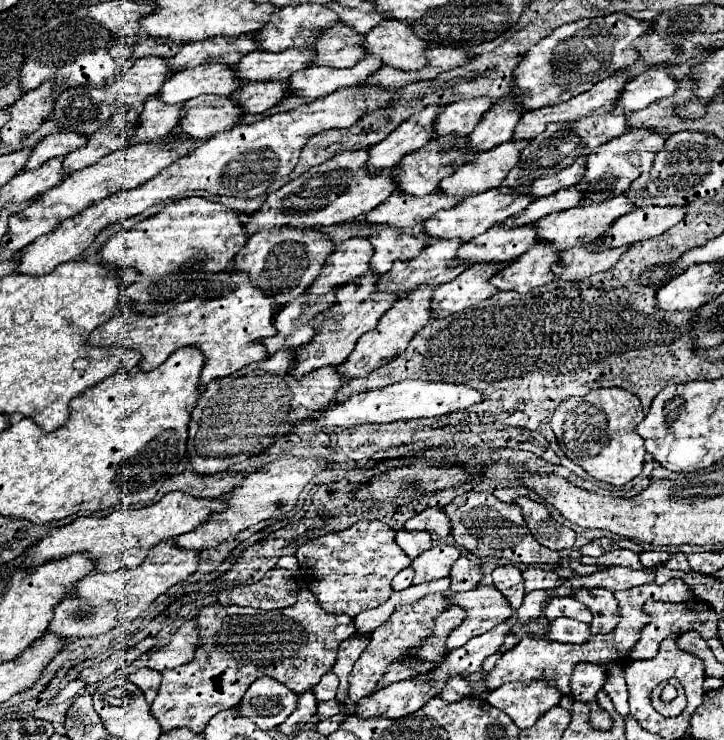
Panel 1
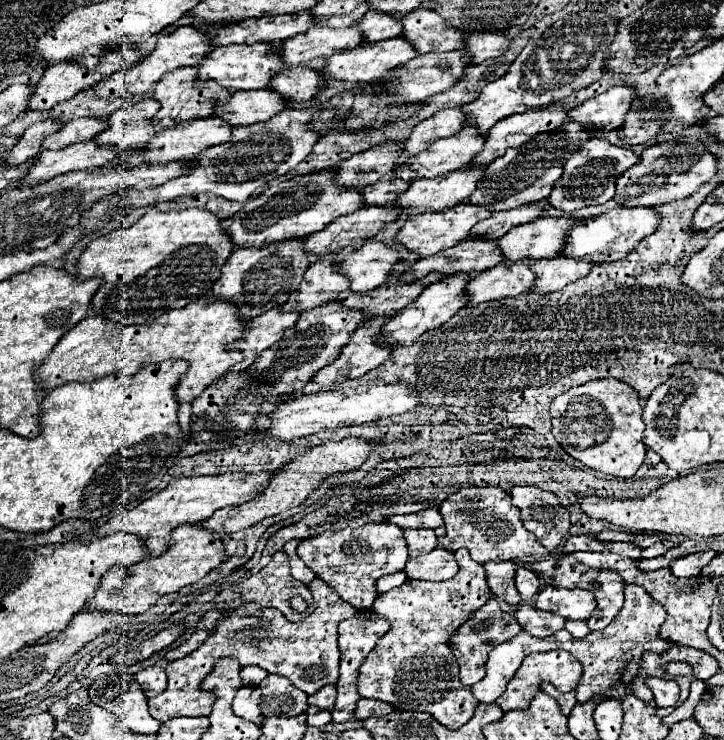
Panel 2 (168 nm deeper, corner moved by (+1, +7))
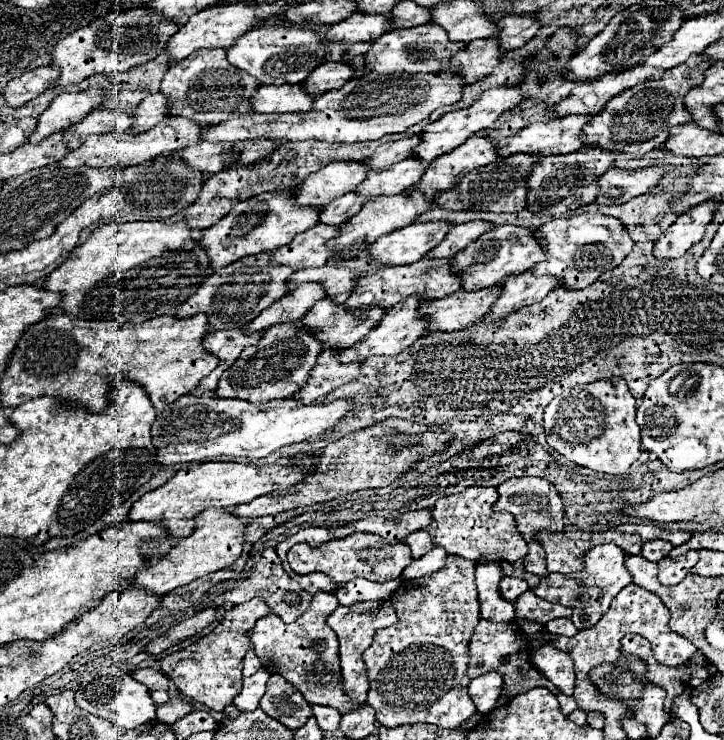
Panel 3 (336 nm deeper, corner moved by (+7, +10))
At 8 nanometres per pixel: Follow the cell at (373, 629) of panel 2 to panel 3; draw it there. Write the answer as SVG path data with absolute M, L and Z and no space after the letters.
M375 600L375 602L359 602L353 606L337 606L337 610L327 618L327 624L335 630L339 644L341 644L341 676L343 676L343 690L347 694L347 698L353 704L365 704L365 694L369 690L369 682L367 682L367 670L363 664L363 652L365 648L373 642L373 636L379 628L391 626L393 622L397 622L393 604L389 600Z

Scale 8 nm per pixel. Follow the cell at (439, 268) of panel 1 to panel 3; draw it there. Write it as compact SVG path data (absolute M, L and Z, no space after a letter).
M321 298L315 306L301 318L309 328L319 328L317 338L329 348L349 348L365 334L377 326L387 310L369 306L365 310L349 310L343 304L335 304L329 298Z

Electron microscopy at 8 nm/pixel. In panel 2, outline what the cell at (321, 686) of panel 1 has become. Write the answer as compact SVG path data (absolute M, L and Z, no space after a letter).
M325 685L319 693L311 695L309 697L309 705L315 705L319 709L327 709L327 711L333 711L335 707L335 697L337 697L337 691L333 685Z

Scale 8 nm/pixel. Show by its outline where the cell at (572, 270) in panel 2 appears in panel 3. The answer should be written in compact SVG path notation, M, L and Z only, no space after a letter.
M525 270L521 274L511 274L503 282L503 292L499 300L493 304L489 316L501 318L521 306L529 306L535 302L541 302L553 288L561 284L555 276L537 276L531 270Z

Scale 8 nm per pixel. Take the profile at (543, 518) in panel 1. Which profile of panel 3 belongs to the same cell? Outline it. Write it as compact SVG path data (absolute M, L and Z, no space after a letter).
M511 478L511 480L503 482L501 486L497 486L497 490L499 490L499 500L497 500L495 508L507 510L515 516L521 536L529 544L529 554L525 556L525 570L531 574L537 574L537 576L545 576L547 574L545 550L537 542L537 534L543 530L547 530L547 532L561 532L563 530L565 512L563 512L561 496L557 494L555 486L545 478Z

